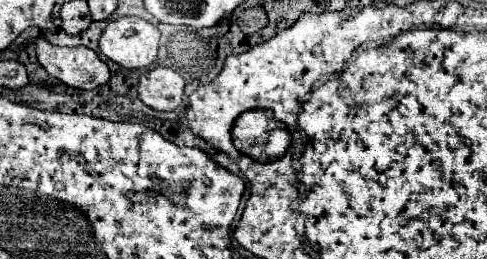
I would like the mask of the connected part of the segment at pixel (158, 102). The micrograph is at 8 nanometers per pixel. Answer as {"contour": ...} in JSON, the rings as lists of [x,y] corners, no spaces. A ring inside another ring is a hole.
{"contour":[[[155,67],[139,79],[139,99],[157,111],[175,111],[181,105],[185,81],[169,67]]]}

